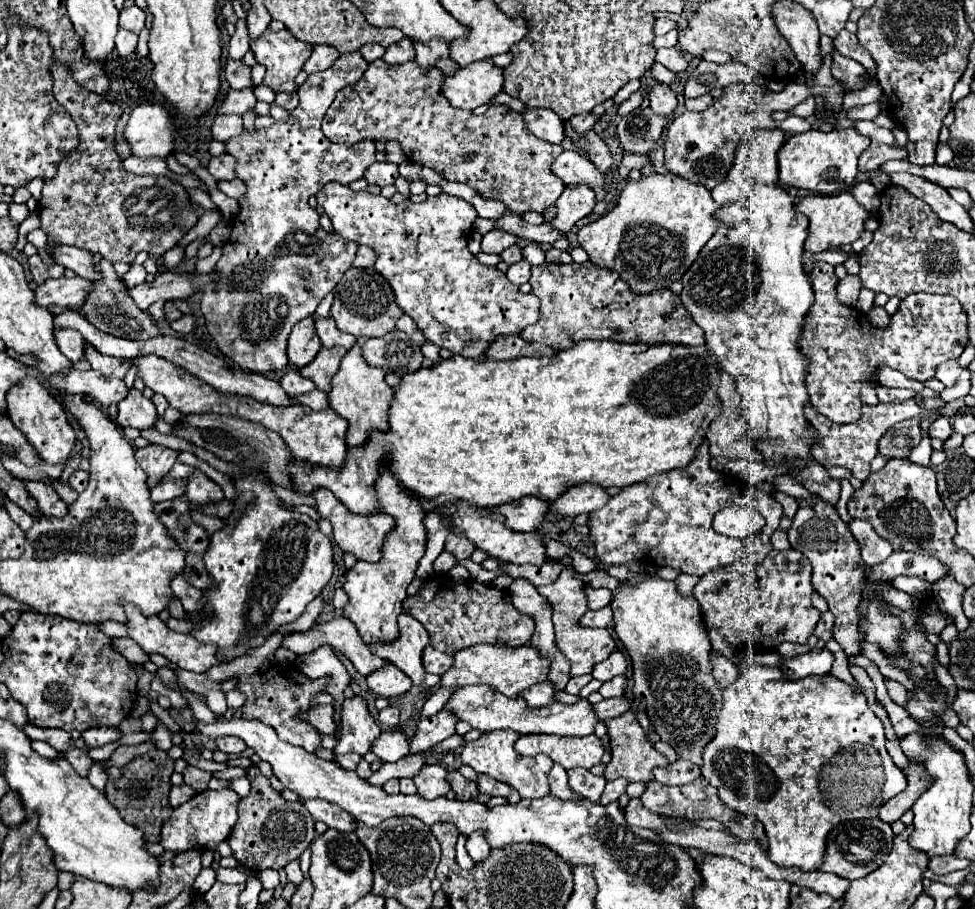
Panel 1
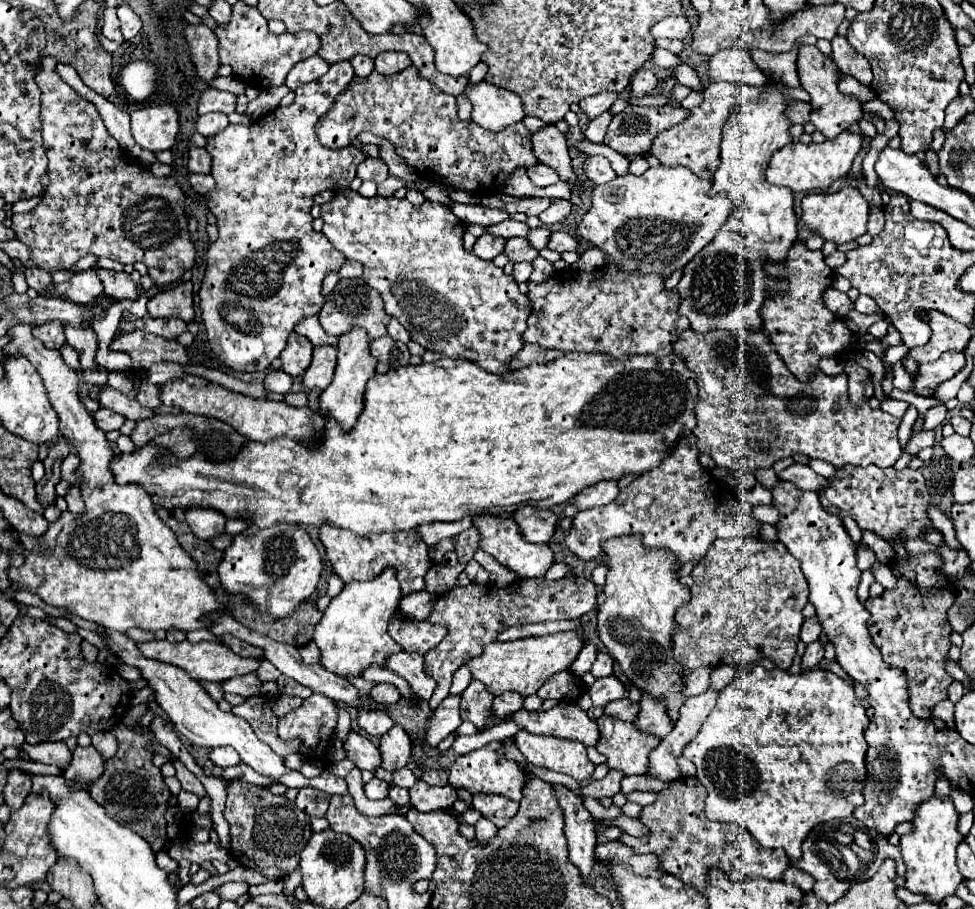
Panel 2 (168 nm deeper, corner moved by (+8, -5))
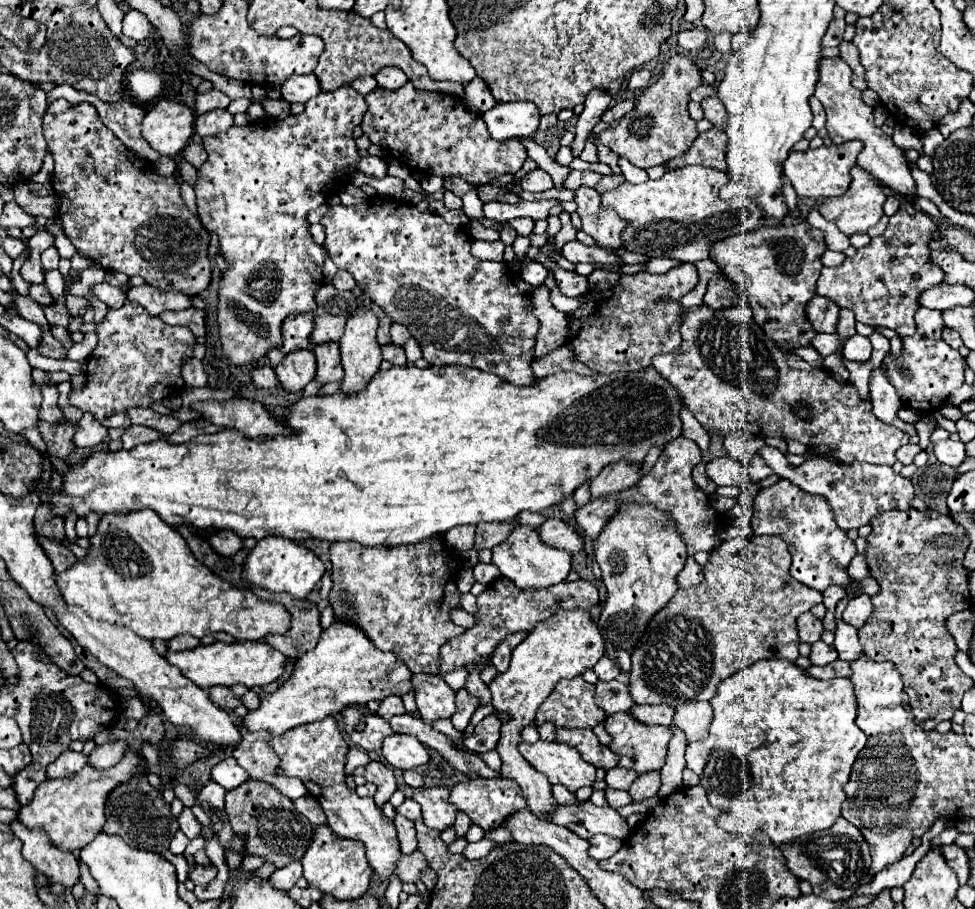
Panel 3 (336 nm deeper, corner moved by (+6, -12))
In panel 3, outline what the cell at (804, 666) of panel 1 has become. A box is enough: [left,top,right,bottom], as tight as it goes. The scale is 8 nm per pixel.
[810,640,838,666]

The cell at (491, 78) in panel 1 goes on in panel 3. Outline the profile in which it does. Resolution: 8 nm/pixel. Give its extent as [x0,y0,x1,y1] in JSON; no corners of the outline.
[482,102,540,140]

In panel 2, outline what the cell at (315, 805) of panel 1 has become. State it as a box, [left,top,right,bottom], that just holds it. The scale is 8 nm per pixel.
[296,787,330,817]

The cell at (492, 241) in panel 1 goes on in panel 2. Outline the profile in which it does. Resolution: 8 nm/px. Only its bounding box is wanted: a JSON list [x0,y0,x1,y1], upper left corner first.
[474,233,506,259]

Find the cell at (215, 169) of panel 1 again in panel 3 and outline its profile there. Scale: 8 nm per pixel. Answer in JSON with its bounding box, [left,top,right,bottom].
[182,144,206,168]

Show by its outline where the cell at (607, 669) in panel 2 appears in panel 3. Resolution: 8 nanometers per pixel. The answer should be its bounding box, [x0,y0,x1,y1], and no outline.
[594,656,620,680]

